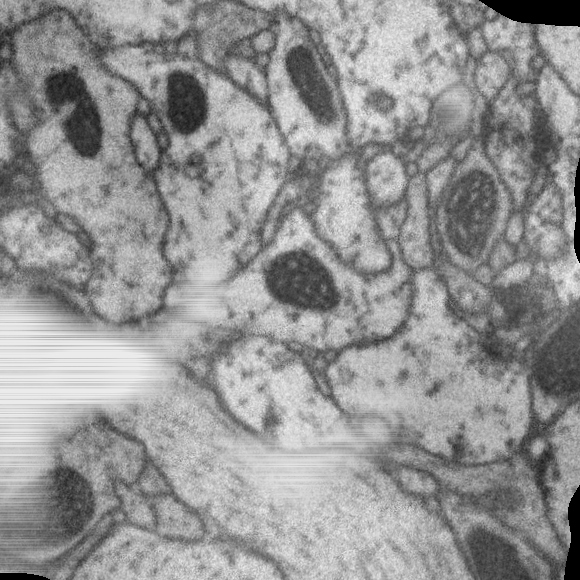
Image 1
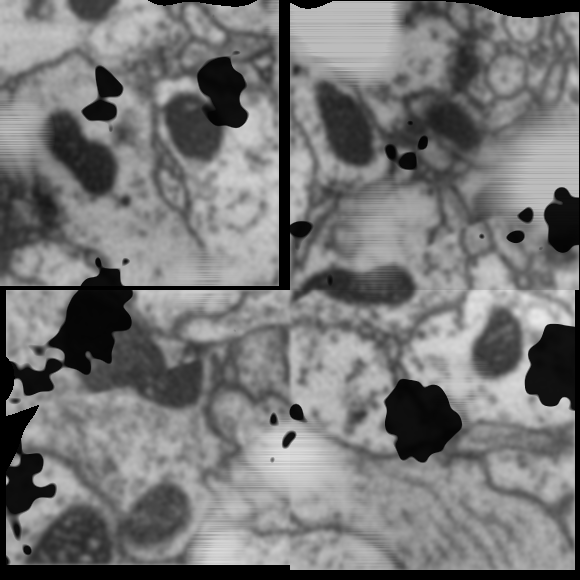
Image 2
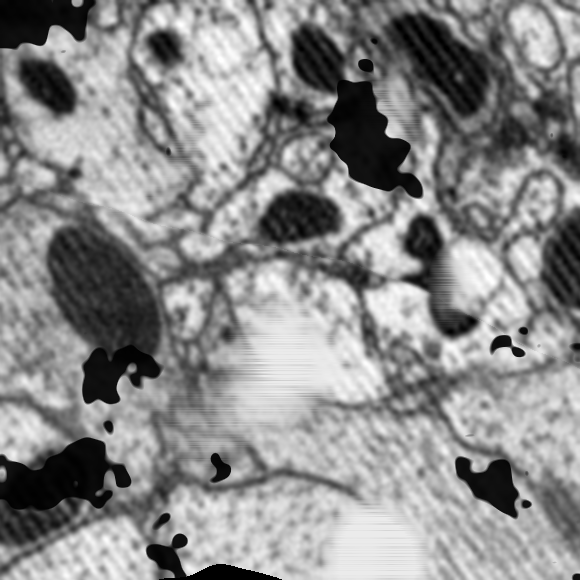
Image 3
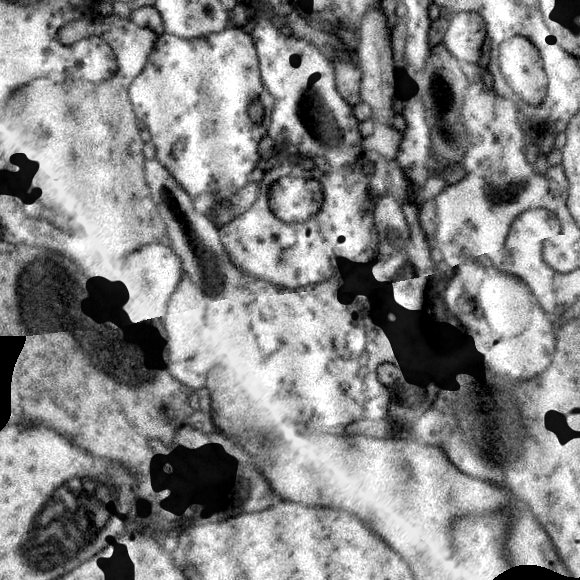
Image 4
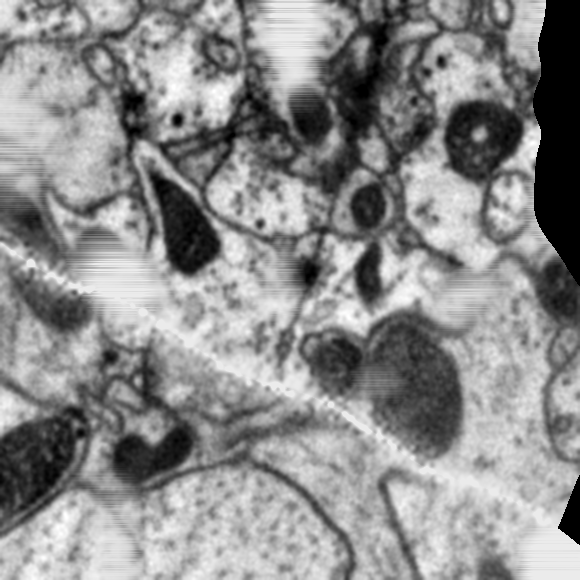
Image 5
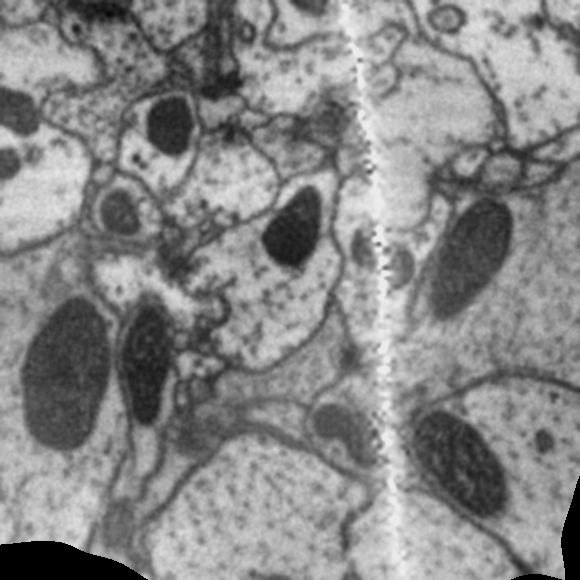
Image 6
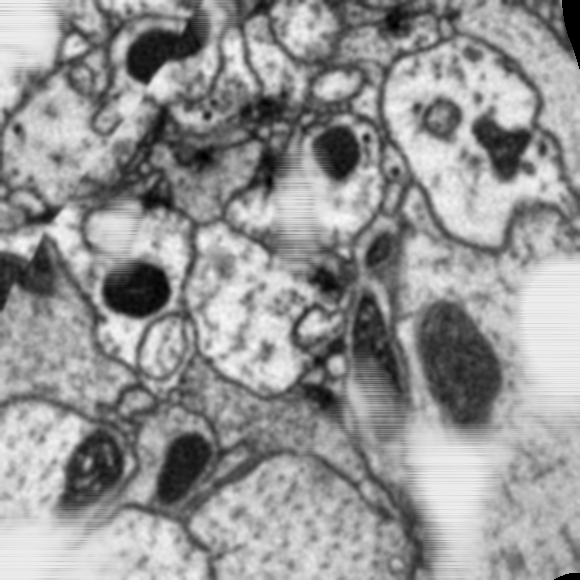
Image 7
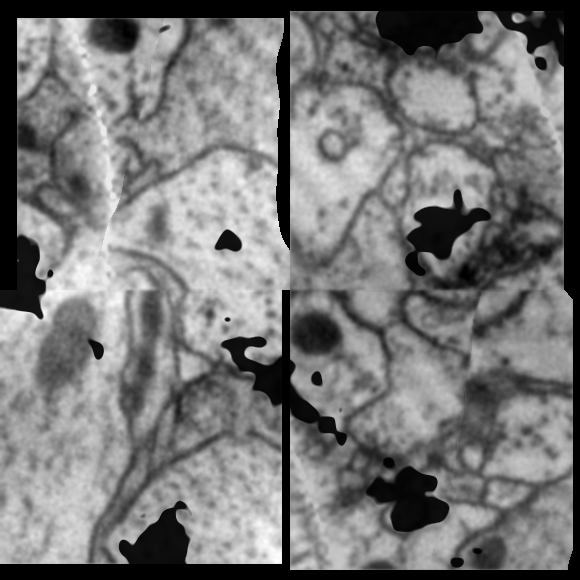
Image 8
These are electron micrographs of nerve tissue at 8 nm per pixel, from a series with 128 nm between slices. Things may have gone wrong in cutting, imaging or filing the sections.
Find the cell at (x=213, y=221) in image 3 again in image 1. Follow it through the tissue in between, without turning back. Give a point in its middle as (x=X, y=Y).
(x=297, y=290)

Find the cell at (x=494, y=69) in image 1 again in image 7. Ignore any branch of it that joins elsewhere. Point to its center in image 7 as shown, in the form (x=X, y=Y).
(x=573, y=113)

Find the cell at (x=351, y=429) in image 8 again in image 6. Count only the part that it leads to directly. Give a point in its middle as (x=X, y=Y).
(x=439, y=105)

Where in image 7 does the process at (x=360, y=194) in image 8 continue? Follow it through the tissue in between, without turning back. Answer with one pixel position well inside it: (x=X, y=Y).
(x=496, y=161)

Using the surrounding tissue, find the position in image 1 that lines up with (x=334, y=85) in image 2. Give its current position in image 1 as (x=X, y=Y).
(x=316, y=69)

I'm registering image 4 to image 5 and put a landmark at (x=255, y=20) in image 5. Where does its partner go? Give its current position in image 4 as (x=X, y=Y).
(x=276, y=58)

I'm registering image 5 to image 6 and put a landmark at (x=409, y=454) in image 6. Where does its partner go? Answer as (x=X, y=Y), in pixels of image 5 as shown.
(x=87, y=446)

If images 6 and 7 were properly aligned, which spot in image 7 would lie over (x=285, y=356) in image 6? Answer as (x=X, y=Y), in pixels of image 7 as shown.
(x=242, y=388)

